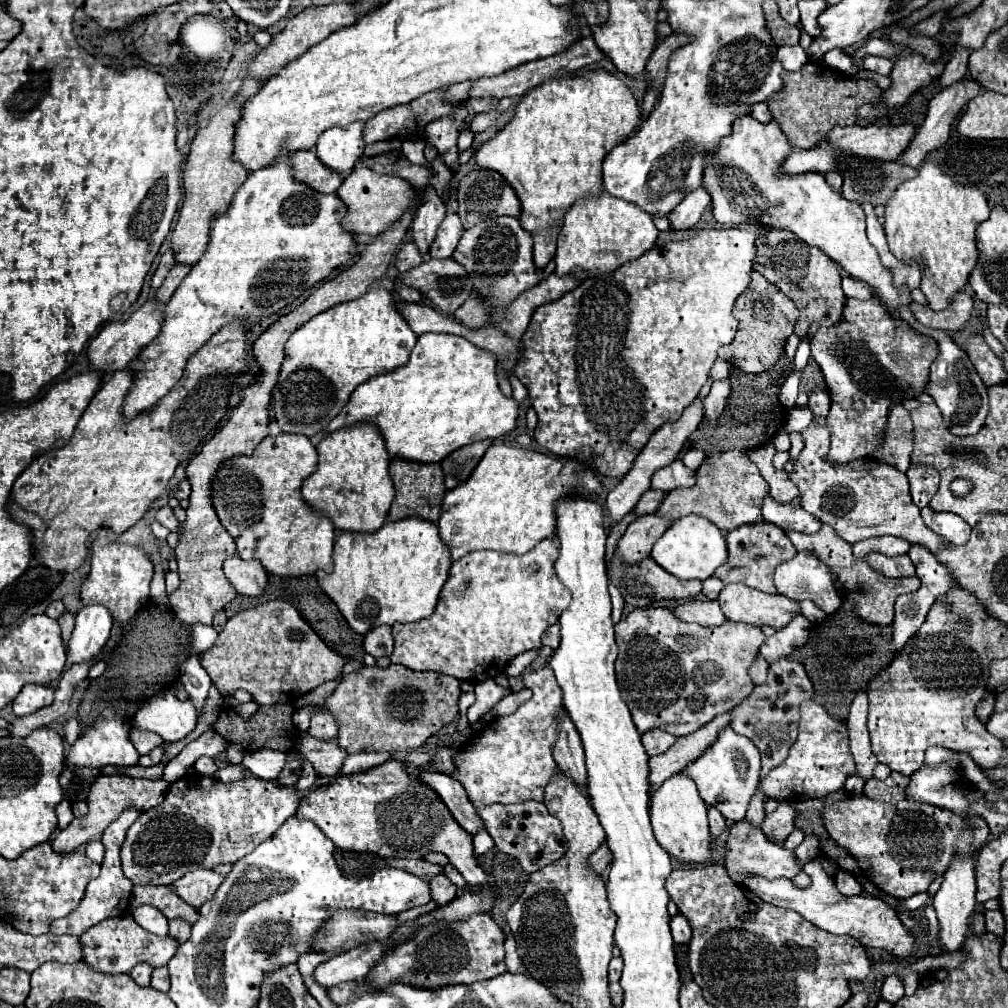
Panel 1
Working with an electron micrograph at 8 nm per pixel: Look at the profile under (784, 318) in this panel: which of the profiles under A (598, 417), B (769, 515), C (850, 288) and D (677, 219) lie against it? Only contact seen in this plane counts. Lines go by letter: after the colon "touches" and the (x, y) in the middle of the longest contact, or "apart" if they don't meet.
A: touches (734, 315)
B: apart
C: apart
D: apart

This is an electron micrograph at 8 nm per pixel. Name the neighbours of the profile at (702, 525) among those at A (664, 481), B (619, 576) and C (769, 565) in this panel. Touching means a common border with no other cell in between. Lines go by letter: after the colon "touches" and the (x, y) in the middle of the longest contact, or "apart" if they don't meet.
A: apart
B: touches (670, 572)
C: touches (727, 554)

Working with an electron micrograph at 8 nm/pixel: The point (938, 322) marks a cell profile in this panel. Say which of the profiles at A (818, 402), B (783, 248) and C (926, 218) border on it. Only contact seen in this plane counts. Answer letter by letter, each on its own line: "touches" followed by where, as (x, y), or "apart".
A: apart
B: apart
C: touches (948, 304)

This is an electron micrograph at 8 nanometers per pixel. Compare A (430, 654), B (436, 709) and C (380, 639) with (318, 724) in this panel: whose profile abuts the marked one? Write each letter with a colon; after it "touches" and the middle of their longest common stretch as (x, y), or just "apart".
A: apart
B: touches (335, 719)
C: apart

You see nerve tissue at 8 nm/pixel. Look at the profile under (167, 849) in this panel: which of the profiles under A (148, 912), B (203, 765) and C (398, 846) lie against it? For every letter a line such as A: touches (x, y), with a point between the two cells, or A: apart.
A: apart
B: touches (203, 774)
C: touches (299, 805)

